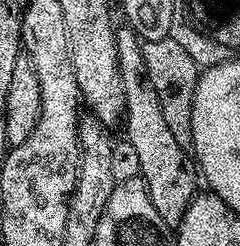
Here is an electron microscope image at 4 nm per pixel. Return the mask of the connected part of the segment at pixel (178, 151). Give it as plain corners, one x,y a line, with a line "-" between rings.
128,26
118,27
116,33
119,70
125,91
124,135
139,153
141,167
139,175
151,194
151,202
155,205
159,218
163,218
169,229
175,230
183,222
187,206
199,191
197,185
199,169
194,157
187,151
186,145
175,142
175,134
171,134
171,129
163,118
163,106
159,106
159,94
155,94
155,86
151,86
151,78
147,74
147,62
144,61
141,49
142,41

